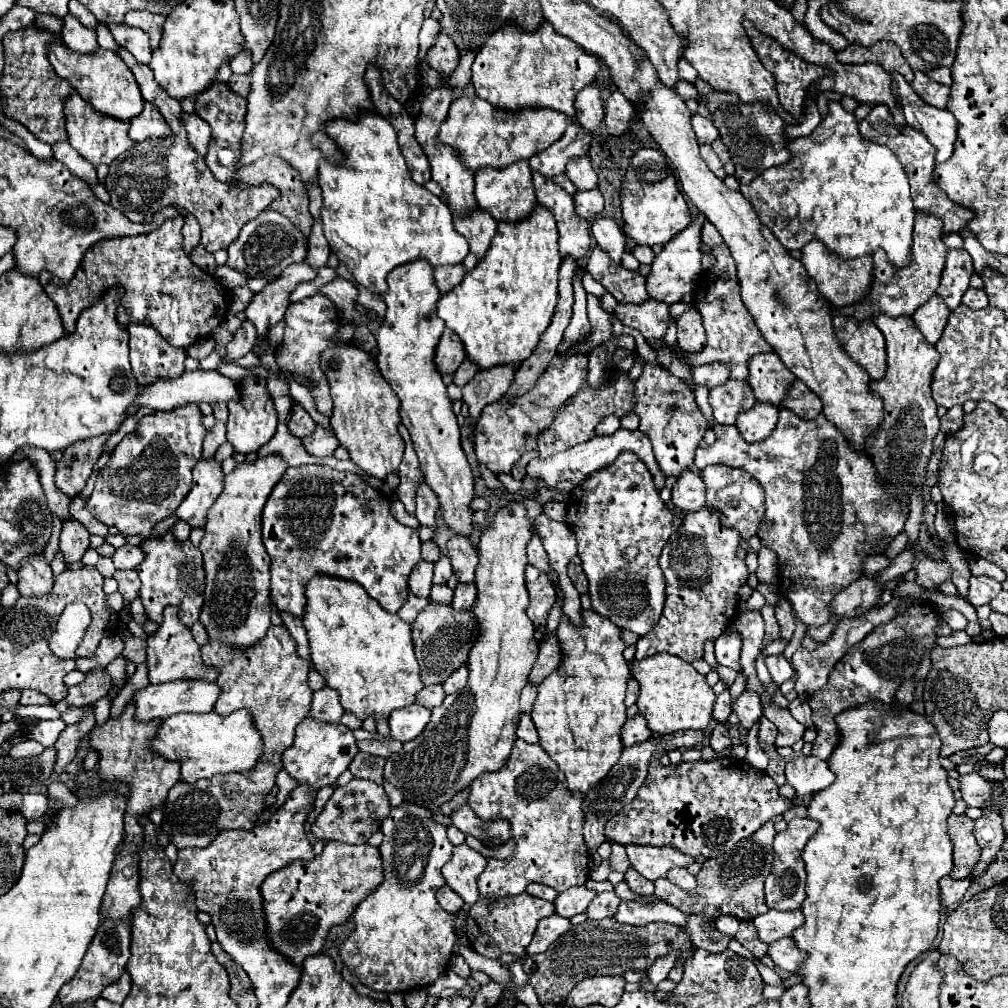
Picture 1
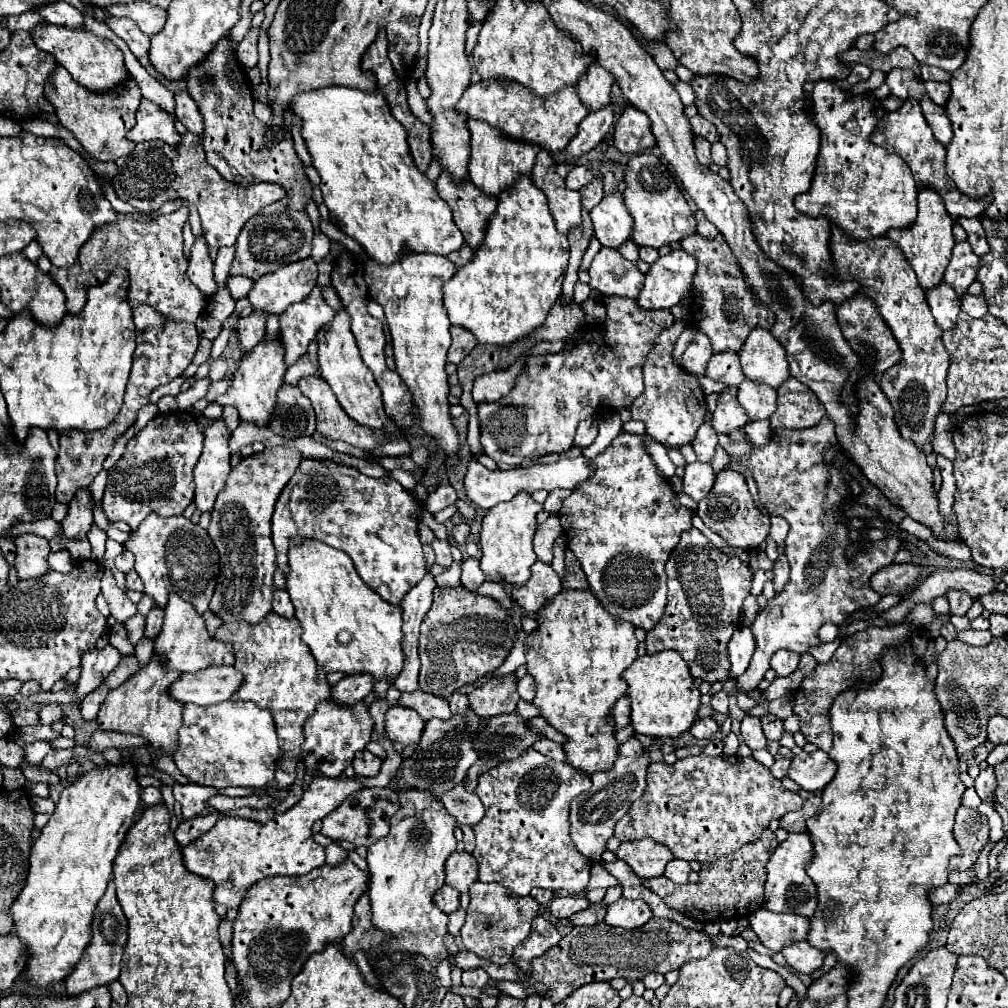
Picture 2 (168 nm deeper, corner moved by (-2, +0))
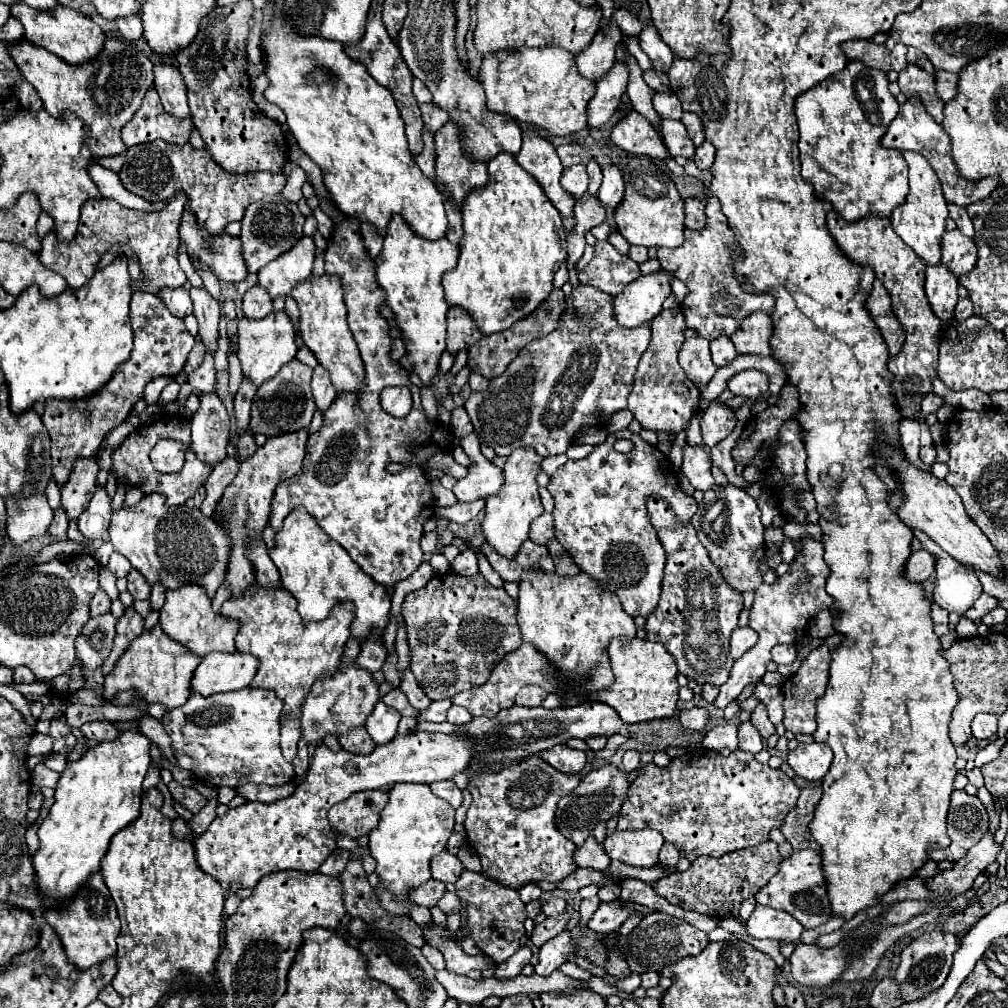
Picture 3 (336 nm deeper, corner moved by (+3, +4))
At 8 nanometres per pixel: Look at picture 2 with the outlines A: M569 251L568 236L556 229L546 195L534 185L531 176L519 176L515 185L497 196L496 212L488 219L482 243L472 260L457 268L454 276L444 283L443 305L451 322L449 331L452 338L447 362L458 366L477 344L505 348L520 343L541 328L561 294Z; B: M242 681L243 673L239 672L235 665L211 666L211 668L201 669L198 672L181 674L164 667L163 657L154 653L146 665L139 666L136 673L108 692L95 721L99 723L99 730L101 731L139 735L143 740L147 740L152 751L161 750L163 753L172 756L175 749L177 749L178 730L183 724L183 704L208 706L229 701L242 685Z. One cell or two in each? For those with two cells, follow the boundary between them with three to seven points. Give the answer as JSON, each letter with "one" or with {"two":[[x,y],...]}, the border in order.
{"A":{"two":[[451,324],[458,324],[466,328],[478,343]]},"B":{"two":[[181,674],[169,687],[168,691],[173,698],[182,704]]}}

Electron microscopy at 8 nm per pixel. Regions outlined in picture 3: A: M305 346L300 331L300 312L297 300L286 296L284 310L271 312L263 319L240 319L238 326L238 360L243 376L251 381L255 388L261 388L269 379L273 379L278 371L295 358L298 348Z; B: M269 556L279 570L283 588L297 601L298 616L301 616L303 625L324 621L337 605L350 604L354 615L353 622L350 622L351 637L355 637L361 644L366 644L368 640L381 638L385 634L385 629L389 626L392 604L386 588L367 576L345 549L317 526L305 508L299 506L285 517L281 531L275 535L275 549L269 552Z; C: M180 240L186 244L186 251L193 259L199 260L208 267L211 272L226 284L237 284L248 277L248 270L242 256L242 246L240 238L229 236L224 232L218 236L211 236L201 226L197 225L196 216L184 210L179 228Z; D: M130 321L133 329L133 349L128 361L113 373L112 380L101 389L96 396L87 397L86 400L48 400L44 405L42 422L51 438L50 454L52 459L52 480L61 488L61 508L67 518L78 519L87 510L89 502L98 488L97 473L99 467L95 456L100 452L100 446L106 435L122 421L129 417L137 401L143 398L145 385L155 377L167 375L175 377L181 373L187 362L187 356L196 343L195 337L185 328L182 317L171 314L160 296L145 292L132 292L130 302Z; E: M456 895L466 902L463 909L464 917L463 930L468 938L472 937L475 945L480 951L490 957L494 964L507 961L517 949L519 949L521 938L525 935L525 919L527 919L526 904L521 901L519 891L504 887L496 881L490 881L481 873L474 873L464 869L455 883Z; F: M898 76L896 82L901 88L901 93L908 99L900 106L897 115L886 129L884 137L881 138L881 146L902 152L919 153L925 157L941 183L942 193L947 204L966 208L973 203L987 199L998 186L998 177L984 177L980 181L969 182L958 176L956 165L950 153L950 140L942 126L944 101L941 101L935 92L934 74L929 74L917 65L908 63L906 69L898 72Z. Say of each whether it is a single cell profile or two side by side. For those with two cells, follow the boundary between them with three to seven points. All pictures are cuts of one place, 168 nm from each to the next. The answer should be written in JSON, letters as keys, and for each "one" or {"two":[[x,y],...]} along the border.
{"A":{"two":[[284,310],[292,322],[294,342],[298,347]]},"B":"one","C":"one","D":{"two":[[93,459],[81,457],[75,463],[68,478],[61,487]]},"E":"one","F":{"two":[[908,98],[916,94],[925,110],[941,124]]}}

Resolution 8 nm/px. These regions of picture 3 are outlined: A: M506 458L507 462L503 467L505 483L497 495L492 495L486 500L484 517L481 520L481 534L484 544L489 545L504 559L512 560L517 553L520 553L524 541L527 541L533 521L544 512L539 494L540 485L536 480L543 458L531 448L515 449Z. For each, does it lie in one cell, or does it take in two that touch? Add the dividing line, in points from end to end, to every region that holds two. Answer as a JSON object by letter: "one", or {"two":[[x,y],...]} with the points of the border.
{"A":"one"}

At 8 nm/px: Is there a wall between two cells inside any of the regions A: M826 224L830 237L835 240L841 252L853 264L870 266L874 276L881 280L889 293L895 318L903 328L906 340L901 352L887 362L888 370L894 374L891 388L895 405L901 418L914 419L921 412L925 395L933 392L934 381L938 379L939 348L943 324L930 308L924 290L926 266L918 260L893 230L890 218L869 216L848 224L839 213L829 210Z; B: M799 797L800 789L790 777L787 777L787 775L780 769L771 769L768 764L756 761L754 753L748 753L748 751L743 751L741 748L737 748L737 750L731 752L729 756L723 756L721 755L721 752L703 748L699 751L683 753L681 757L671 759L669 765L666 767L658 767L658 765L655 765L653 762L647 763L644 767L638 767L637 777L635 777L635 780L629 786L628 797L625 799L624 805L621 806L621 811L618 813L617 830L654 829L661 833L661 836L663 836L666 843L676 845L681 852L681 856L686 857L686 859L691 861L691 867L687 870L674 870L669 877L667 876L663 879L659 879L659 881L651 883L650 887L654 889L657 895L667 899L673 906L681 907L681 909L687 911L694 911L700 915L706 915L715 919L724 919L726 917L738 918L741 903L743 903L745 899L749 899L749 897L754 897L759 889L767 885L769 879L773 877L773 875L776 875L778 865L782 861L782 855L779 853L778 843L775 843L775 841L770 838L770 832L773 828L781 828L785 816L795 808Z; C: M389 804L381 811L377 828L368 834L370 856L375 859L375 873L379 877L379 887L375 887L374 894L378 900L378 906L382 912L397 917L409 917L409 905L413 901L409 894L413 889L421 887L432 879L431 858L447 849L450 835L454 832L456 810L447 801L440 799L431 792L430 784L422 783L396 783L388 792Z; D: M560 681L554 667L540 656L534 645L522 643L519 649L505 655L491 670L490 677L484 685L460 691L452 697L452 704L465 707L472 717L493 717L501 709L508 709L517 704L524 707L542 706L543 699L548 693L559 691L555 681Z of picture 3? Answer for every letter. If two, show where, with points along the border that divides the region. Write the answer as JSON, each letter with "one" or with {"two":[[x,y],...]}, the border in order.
{"A":"one","B":{"two":[[769,838],[720,856],[700,855],[691,862]]},"C":"one","D":{"two":[[548,692],[539,684],[526,683],[516,693],[515,703]]}}

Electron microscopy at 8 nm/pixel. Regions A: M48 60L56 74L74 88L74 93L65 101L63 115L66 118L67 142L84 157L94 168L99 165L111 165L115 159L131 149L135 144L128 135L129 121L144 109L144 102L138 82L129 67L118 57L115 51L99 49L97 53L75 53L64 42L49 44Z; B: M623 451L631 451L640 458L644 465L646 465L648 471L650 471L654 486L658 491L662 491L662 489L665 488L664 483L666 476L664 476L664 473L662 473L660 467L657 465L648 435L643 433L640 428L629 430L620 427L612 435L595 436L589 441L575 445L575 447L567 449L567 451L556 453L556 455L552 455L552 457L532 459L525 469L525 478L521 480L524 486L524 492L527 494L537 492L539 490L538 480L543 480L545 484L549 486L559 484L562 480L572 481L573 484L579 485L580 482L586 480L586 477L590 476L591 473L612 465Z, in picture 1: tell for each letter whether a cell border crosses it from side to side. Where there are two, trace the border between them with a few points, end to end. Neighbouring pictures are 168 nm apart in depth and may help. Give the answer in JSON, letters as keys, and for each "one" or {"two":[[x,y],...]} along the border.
{"A":{"two":[[74,90],[97,111],[128,122]]},"B":"one"}

